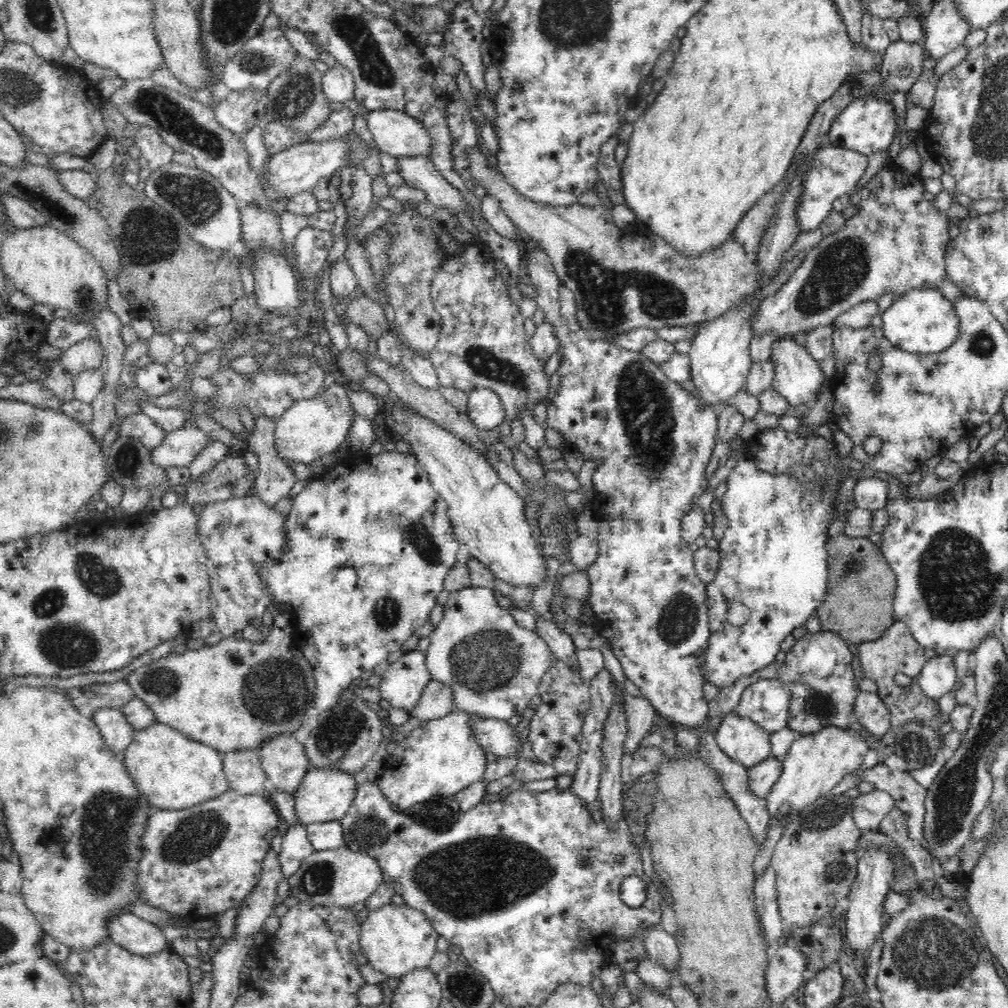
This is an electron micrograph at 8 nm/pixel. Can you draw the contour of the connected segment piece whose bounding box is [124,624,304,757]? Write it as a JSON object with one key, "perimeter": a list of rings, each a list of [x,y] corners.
{"perimeter":[[[289,624],[283,628],[272,627],[263,641],[226,637],[215,645],[186,649],[183,653],[171,652],[151,660],[124,680],[156,713],[157,722],[176,727],[191,739],[214,747],[223,757],[238,750],[258,751],[266,740],[280,734],[294,734],[304,724],[304,716],[296,716],[282,724],[262,722],[246,710],[242,698],[244,678],[252,666],[278,656],[280,652],[286,654],[294,634],[292,624]]]}

